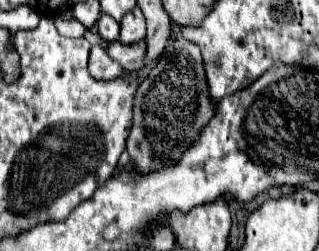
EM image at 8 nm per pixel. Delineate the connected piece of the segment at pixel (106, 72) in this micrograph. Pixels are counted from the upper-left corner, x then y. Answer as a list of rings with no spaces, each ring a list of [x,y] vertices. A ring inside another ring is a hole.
[[[96,45],[92,47],[90,51],[90,59],[88,59],[88,73],[94,77],[94,79],[100,79],[100,81],[112,81],[112,79],[118,79],[122,75],[122,67],[110,59],[104,51],[104,47]]]

